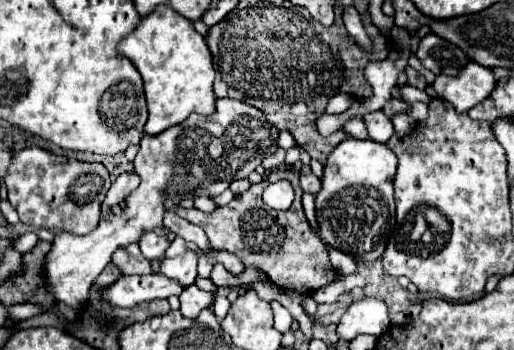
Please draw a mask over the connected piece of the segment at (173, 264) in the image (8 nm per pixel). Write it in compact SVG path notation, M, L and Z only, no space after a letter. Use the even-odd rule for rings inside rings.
M188 251L184 255L172 257L172 259L164 259L162 261L162 275L180 281L182 285L192 285L198 277L196 273L196 265L198 265L198 257L194 255L194 251Z

